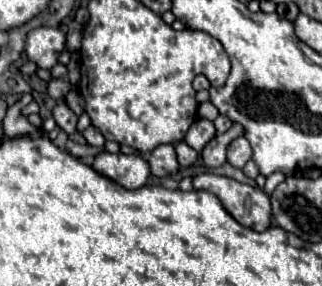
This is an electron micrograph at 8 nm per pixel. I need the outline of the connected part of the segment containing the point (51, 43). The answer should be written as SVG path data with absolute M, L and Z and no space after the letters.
M37 27L27 35L25 53L43 69L57 65L59 53L67 49L67 35L53 27Z

